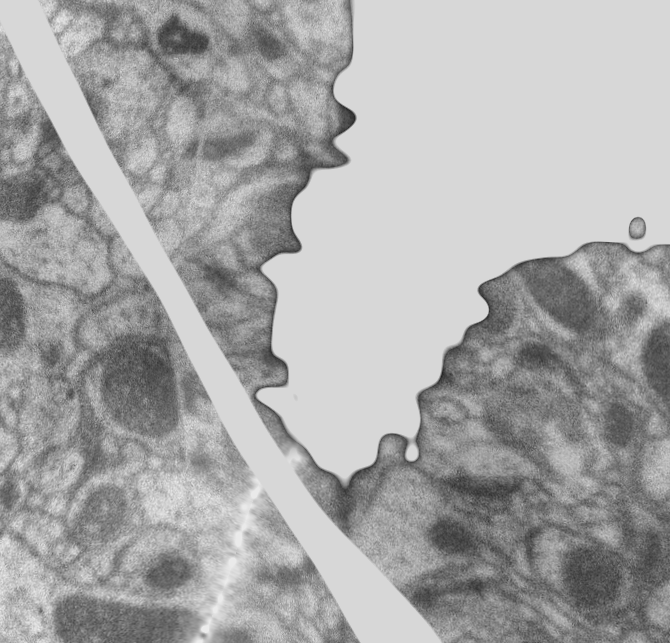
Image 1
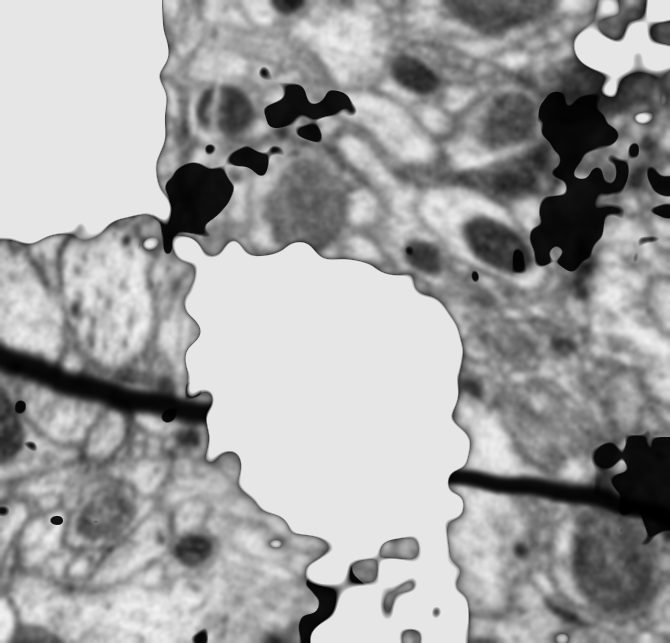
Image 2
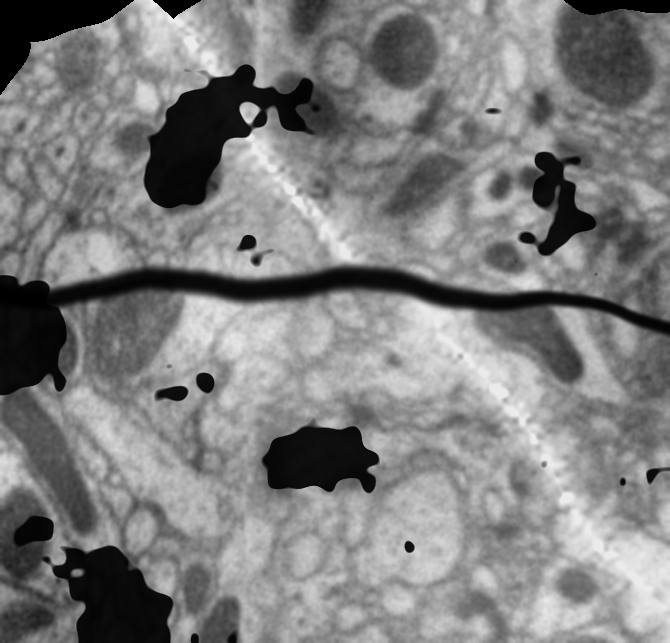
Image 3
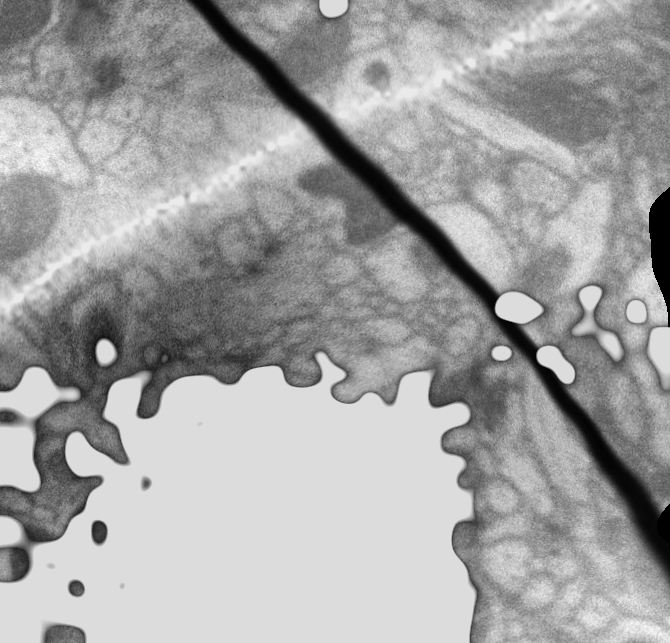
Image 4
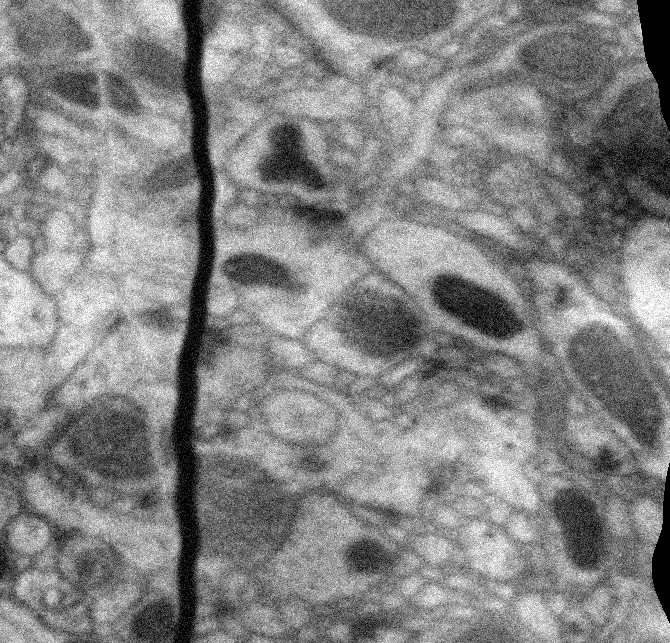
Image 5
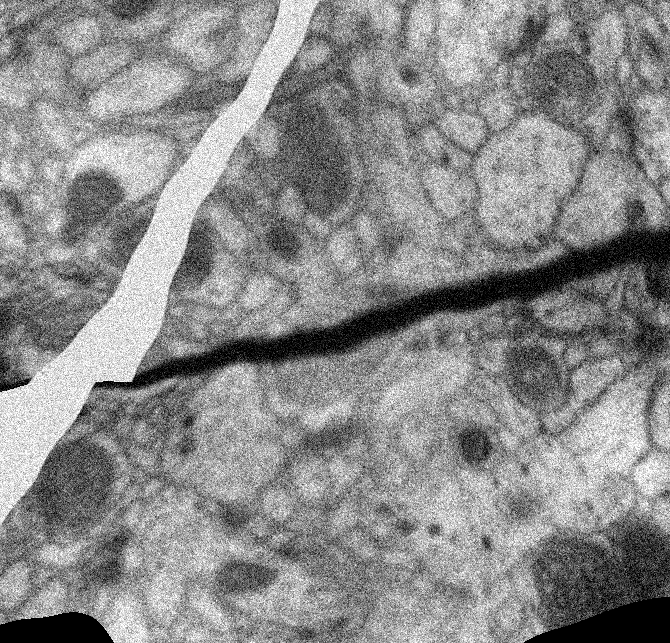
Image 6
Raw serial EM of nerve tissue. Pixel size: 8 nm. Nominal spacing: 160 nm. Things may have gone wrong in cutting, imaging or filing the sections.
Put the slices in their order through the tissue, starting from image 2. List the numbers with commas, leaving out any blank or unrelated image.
2, 6, 1, 5, 4, 3

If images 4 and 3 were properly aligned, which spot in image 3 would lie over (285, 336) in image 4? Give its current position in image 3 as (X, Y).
(441, 405)

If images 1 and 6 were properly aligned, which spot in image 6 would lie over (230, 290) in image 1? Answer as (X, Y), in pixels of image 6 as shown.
(381, 251)

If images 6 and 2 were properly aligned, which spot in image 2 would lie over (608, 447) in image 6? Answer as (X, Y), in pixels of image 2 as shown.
(45, 592)

